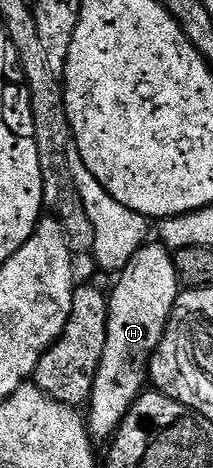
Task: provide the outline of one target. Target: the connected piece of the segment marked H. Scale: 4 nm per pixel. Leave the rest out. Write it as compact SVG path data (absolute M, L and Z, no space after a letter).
M145 243L134 259L126 263L110 289L106 347L102 347L92 397L86 406L88 432L97 442L107 442L115 434L132 404L145 392L148 365L182 292L173 250L163 243L152 244Z

